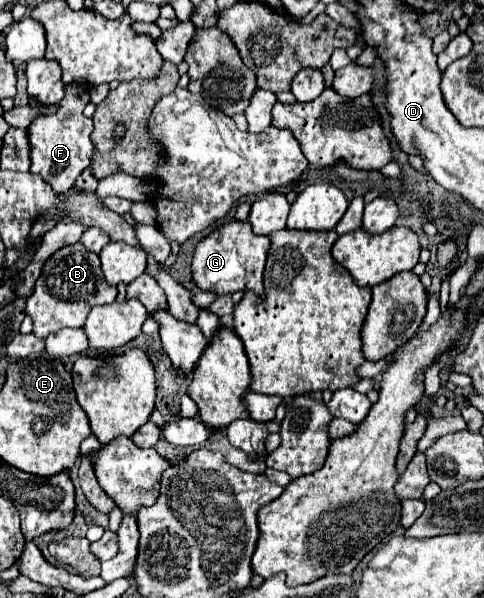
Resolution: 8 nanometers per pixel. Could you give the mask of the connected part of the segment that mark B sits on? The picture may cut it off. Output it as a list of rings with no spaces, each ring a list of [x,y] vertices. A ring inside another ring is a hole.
[[[79,242],[65,246],[45,262],[41,278],[35,284],[33,294],[27,298],[27,314],[33,320],[33,334],[37,338],[47,338],[49,334],[69,326],[81,328],[89,316],[89,310],[97,304],[111,304],[117,298],[117,288],[109,286],[103,278],[99,256],[85,250]],[[57,292],[65,292],[65,298]]]

